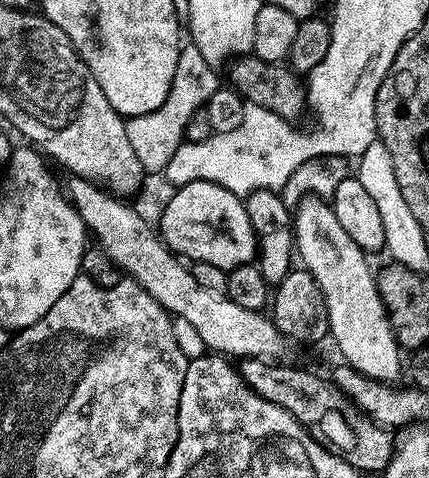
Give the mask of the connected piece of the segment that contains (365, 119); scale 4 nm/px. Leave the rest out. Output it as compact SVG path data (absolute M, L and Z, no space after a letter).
M328 46L326 57L307 74L305 82L305 102L315 114L318 128L301 134L276 112L246 103L242 123L237 129L230 133L213 133L205 141L182 141L165 167L164 179L167 178L175 188L193 181L211 181L244 198L257 189L281 191L291 174L304 162L329 156L360 158L379 138L378 120L375 118L378 90L325 88L325 92L321 92L321 84L337 84L337 80L329 80L329 56L341 56L341 48Z

